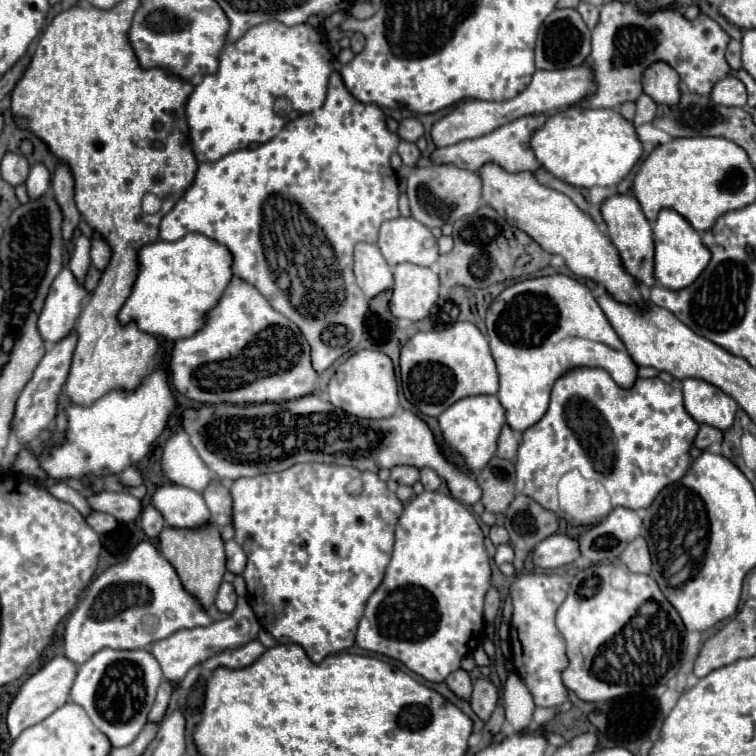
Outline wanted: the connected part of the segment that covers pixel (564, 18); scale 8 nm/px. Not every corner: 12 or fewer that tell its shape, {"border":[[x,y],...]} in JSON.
{"border":[[575,9],[539,29],[537,69],[579,67],[591,31]]}

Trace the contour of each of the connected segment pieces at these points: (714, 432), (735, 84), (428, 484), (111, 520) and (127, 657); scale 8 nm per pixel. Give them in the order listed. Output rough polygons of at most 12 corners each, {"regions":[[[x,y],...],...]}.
{"regions":[[[701,425],[695,447],[707,449],[723,441],[723,431]],[[737,77],[721,79],[711,99],[717,105],[743,107],[745,85]],[[421,469],[425,491],[437,491],[441,479],[433,469]],[[97,513],[87,523],[101,535],[119,527],[113,515]],[[97,651],[71,701],[113,747],[145,727],[163,673],[151,651]]]}

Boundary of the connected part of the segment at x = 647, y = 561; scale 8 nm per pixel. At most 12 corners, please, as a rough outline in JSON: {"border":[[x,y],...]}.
{"border":[[637,537],[621,553],[633,573],[649,573],[651,557],[647,541]]}

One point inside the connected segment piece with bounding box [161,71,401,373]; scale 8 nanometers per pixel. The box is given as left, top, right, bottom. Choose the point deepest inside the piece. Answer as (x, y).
(291, 210)

